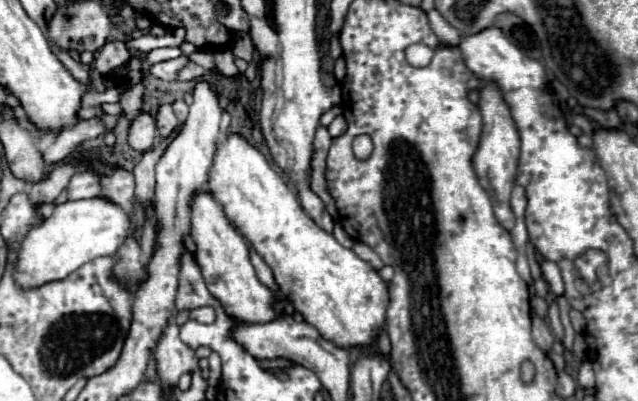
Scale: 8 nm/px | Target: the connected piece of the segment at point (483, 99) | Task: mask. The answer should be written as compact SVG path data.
M484 85L480 89L480 113L484 119L484 129L482 129L482 137L478 143L478 149L474 153L472 165L476 175L480 177L480 181L486 183L488 191L490 191L490 201L494 207L494 215L498 219L498 223L506 229L512 231L514 227L514 213L510 209L510 193L514 187L514 177L516 177L516 167L518 167L518 155L520 155L520 139L518 139L518 131L516 125L510 117L508 105L504 103L500 91L496 85Z

